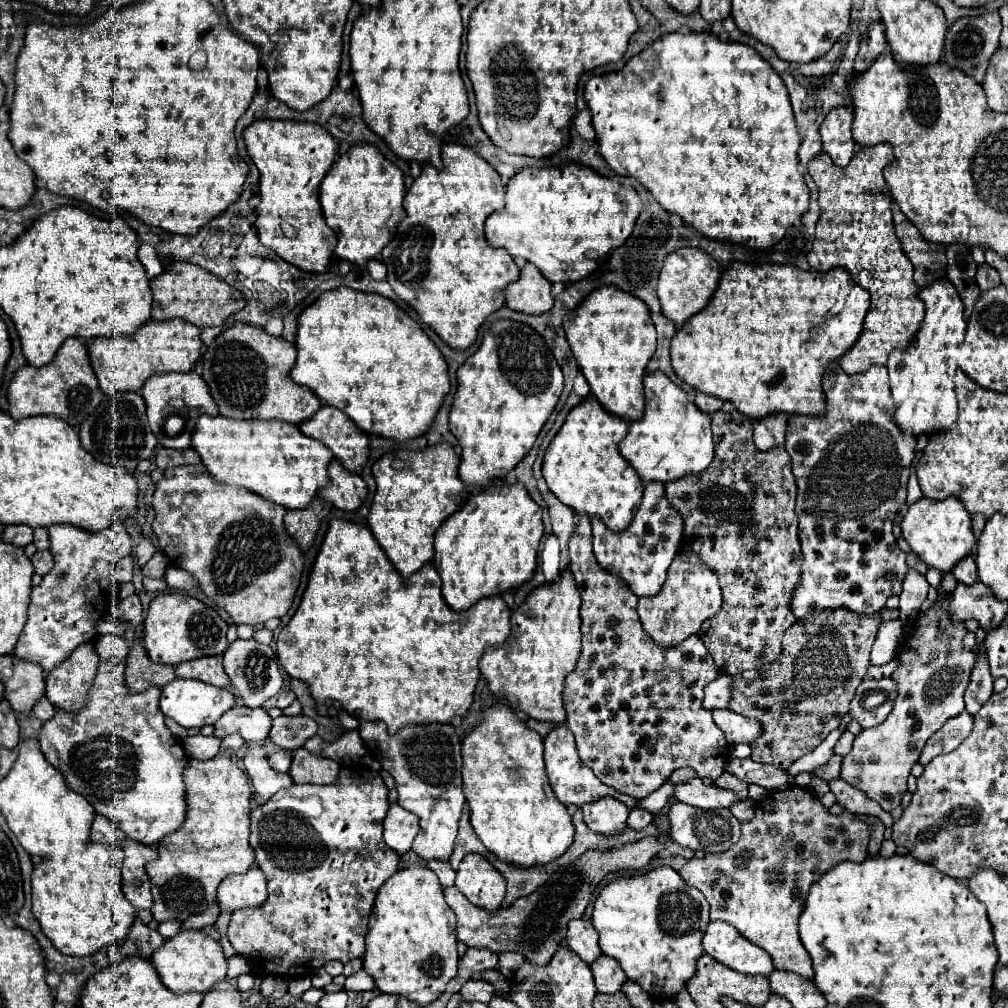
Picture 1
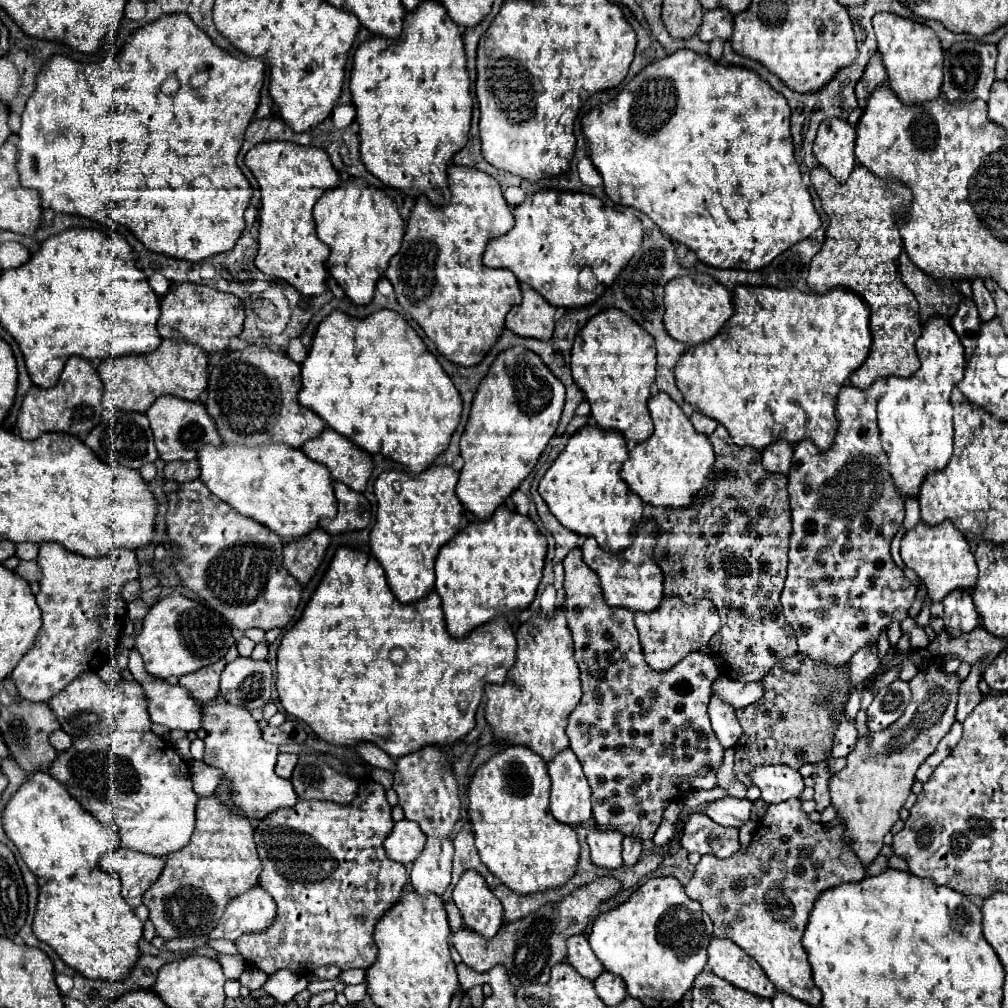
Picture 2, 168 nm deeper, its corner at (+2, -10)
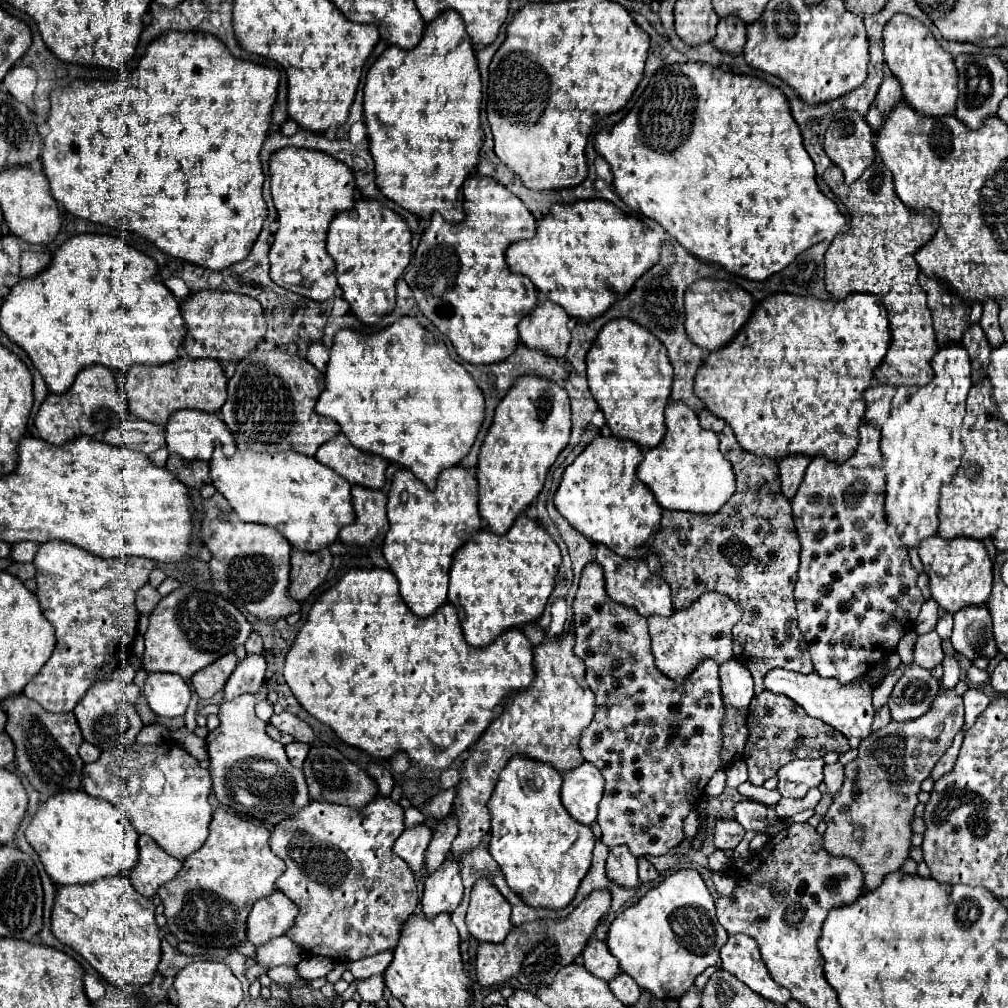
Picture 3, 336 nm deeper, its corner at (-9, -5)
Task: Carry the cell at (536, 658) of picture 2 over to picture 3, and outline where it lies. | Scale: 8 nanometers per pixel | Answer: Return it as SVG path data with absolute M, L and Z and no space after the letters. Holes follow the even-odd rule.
M563 633L559 637L545 637L533 649L535 677L531 687L517 691L507 699L503 713L489 725L467 757L461 771L459 791L453 801L453 811L459 819L459 835L453 841L449 859L461 859L467 851L471 851L471 847L477 847L483 841L491 821L487 801L493 793L499 771L513 755L523 753L531 759L545 761L555 765L559 773L577 767L583 761L579 737L593 719L595 695L585 681L585 663L573 653L573 647L575 637L571 633Z

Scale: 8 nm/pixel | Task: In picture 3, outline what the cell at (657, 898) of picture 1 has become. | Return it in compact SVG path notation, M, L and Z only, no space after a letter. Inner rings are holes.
M679 869L655 885L639 903L627 907L613 919L607 933L607 947L617 957L621 971L631 975L641 989L653 993L663 1001L669 1001L681 999L699 973L719 963L719 949L727 937L727 931L715 917L715 901L709 895L701 875L695 869Z

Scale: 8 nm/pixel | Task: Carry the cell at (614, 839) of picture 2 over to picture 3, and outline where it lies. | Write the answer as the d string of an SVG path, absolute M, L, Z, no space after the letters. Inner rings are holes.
M617 845L609 851L607 857L607 875L623 887L635 887L639 883L637 877L637 859L627 849L627 845Z

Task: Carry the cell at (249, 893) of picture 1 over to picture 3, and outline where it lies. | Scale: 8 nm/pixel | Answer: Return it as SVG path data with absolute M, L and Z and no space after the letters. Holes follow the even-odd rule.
M281 891L259 899L247 917L247 941L261 945L273 937L285 935L285 931L293 925L297 911L297 905Z

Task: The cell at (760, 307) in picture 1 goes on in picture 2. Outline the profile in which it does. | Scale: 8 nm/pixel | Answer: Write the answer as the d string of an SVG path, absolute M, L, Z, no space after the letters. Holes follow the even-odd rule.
M738 286L734 290L734 316L720 328L720 332L700 344L700 346L694 346L690 348L676 364L674 368L674 374L676 374L676 384L678 384L678 390L682 392L682 398L684 402L692 404L694 408L698 408L702 414L714 418L716 422L724 424L724 428L730 432L730 438L732 442L736 442L738 446L750 446L758 452L762 452L766 446L778 442L778 440L786 440L790 444L798 444L800 440L812 440L820 450L828 450L832 446L832 440L836 438L836 432L838 432L838 424L836 424L836 396L840 392L840 388L848 382L850 374L860 368L860 364L864 364L868 352L870 352L870 346L872 346L872 334L870 334L870 308L868 304L856 296L854 292L850 290L844 290L844 288L834 288L826 294L804 294L800 290L778 290L778 288L750 288L750 286Z

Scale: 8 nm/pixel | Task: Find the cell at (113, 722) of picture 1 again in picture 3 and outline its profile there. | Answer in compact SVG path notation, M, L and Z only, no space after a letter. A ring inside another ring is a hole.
M161 741L153 747L133 745L131 751L101 751L97 761L85 763L83 767L83 789L85 793L101 797L113 805L119 805L123 799L127 799L127 819L133 823L137 833L153 837L159 847L179 861L203 847L207 841L209 823L213 817L213 807L207 801L211 795L211 777L199 767L197 759L193 759L183 747L175 747L173 741Z

